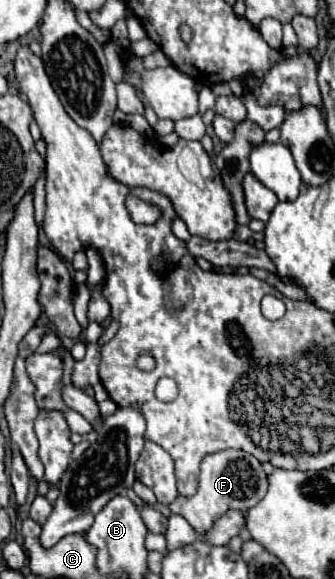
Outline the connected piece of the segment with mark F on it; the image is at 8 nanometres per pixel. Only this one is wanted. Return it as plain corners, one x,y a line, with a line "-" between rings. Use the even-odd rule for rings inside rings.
221,450
213,454
205,454
199,470
199,488
193,496
179,496
169,510
173,514
181,514
197,534
209,530
209,526
225,512
225,510
249,510
265,496
267,476
261,470
261,462
243,450

